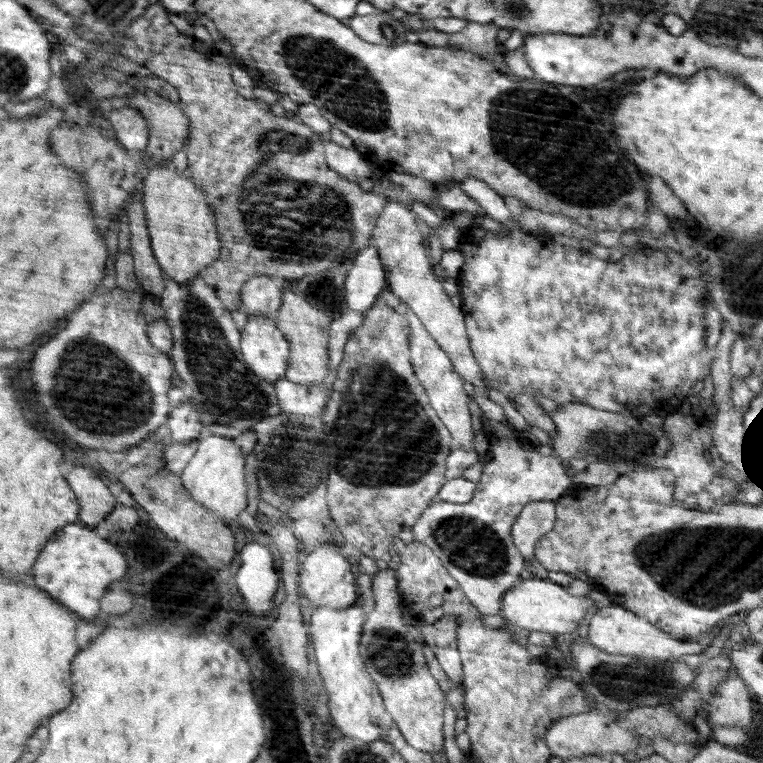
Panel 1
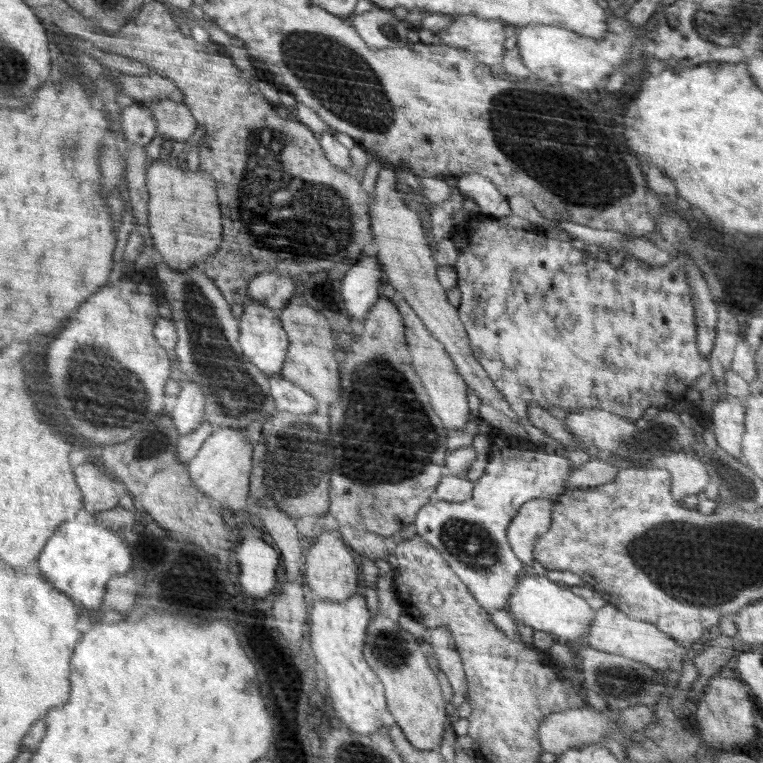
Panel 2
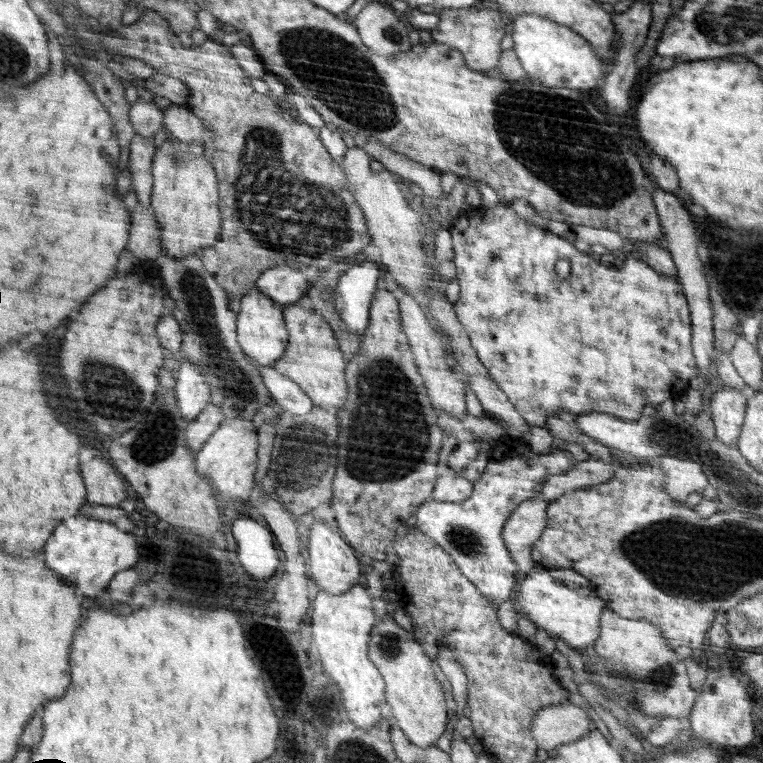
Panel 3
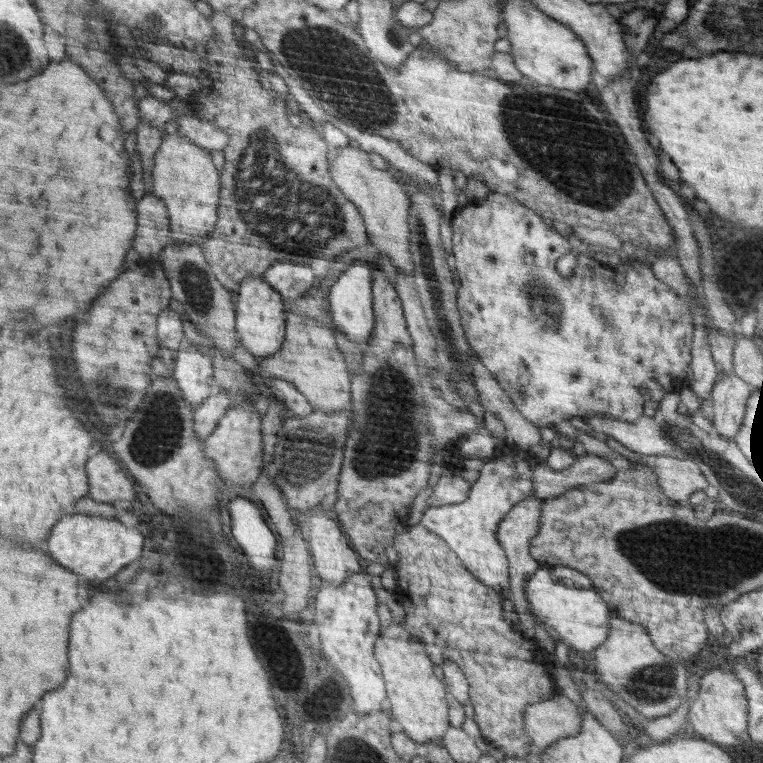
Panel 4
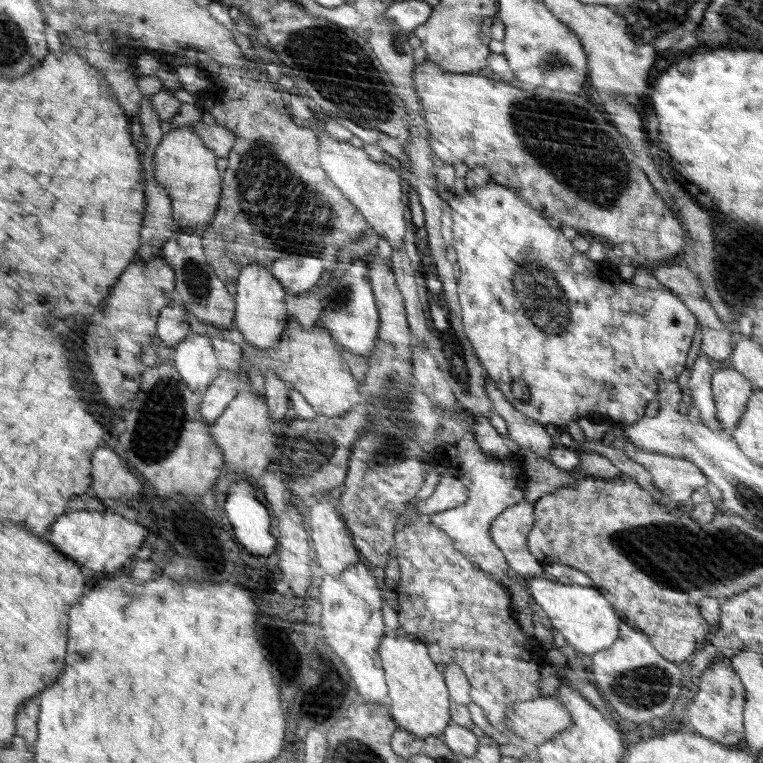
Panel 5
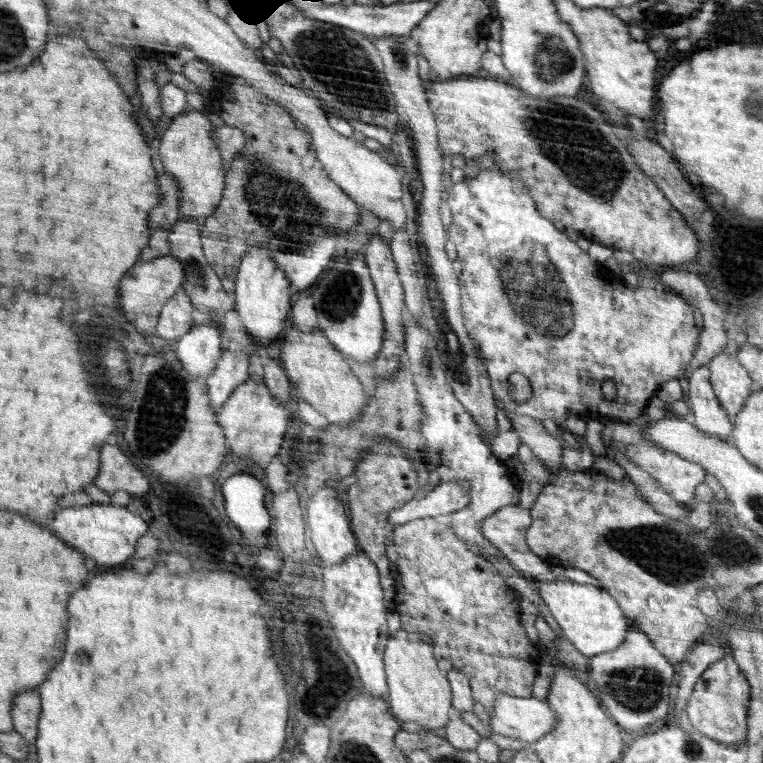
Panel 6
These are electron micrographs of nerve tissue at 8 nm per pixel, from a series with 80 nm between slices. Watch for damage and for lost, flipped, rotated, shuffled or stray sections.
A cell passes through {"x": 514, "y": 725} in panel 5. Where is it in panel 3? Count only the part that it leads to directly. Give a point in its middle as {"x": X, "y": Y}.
{"x": 557, "y": 726}

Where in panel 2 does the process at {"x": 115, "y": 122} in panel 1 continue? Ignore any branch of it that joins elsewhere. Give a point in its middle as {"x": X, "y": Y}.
{"x": 139, "y": 124}

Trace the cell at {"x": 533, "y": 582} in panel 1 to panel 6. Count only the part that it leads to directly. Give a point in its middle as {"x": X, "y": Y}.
{"x": 590, "y": 618}

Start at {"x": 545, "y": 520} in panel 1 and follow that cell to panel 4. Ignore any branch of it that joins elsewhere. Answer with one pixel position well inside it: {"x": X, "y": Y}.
{"x": 521, "y": 526}

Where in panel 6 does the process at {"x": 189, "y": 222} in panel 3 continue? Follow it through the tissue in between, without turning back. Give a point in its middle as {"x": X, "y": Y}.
{"x": 187, "y": 151}

